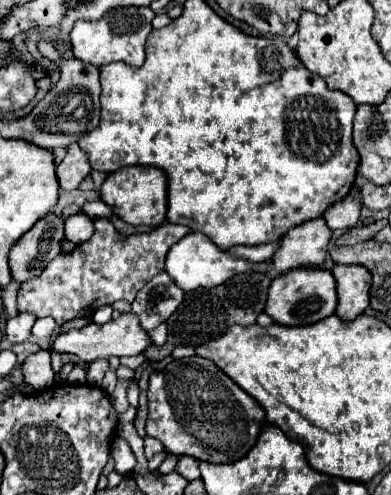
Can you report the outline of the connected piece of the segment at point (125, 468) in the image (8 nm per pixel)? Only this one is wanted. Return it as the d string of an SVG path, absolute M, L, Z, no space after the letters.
M117 438L113 444L113 460L115 460L115 472L129 474L135 468L135 456L127 444L127 440Z

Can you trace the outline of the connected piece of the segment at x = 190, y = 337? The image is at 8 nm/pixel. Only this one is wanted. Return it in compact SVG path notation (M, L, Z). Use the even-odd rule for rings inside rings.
M247 272L231 278L227 284L221 284L221 288L209 288L209 290L195 290L189 292L179 306L179 312L167 320L167 342L161 348L151 348L147 354L153 360L163 360L171 354L171 348L175 346L199 346L207 340L223 336L233 324L239 326L251 326L255 324L257 316L263 312L267 302L267 288L271 284L271 278L267 274L259 272Z

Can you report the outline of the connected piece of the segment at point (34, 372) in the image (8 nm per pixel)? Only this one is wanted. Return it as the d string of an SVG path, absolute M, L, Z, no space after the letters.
M39 350L37 354L27 356L21 366L21 372L23 372L25 384L31 384L39 392L49 388L49 384L55 378L55 372L51 370L51 364L49 364L49 352L45 350Z

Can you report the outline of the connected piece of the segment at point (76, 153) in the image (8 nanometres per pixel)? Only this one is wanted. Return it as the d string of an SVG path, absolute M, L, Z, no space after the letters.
M69 144L67 146L67 156L63 162L57 166L57 178L59 186L63 190L75 190L77 184L91 172L91 164L87 154L79 148L79 144Z

